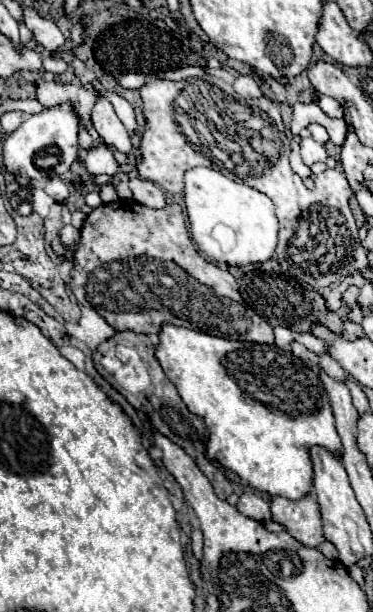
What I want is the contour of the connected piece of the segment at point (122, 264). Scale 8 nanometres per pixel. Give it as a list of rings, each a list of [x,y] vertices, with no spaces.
[[[127,199],[101,205],[87,215],[81,227],[81,237],[75,245],[65,247],[61,243],[61,237],[57,235],[51,241],[51,249],[59,255],[59,259],[71,261],[73,265],[69,285],[77,303],[95,309],[115,331],[133,331],[157,337],[159,325],[171,323],[225,339],[269,345],[273,343],[269,323],[263,321],[251,307],[247,307],[247,303],[243,303],[235,277],[227,269],[221,269],[199,255],[189,239],[181,207],[175,203],[165,205],[163,209],[151,209]]]

